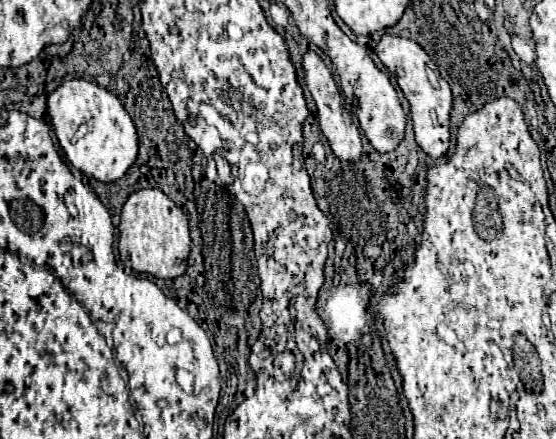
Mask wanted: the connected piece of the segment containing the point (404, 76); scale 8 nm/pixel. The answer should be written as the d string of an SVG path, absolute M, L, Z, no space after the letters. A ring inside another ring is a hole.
M383 34L377 44L377 56L383 62L383 66L395 74L397 84L409 102L409 112L411 112L411 122L413 122L417 144L431 158L441 158L449 148L449 112L451 112L449 84L439 76L437 66L423 52L423 48L409 38ZM431 74L437 80L431 80Z

